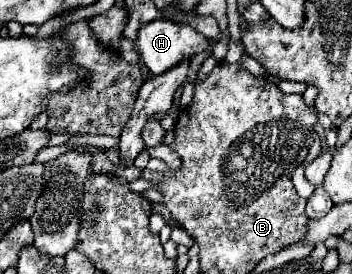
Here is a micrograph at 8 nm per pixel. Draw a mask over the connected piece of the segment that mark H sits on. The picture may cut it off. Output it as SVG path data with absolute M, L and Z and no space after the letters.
M155 19L151 23L143 23L143 27L137 33L137 47L139 47L139 55L143 59L143 63L147 65L147 69L153 75L161 75L167 69L171 69L173 65L177 65L183 59L193 57L195 53L201 53L207 49L207 37L197 33L191 25L183 25L177 21L169 21L169 19Z

